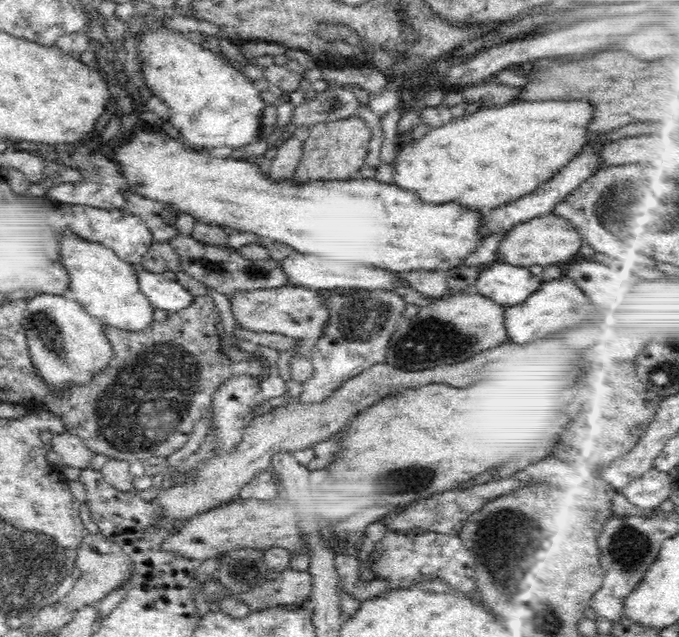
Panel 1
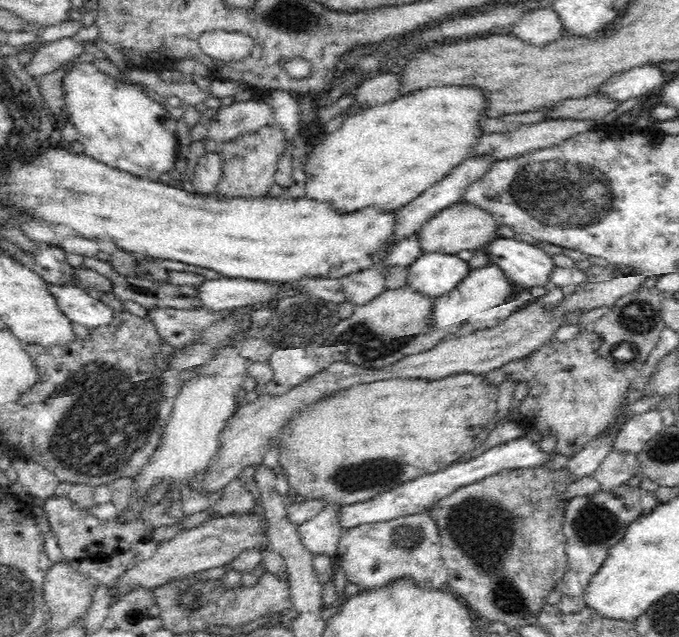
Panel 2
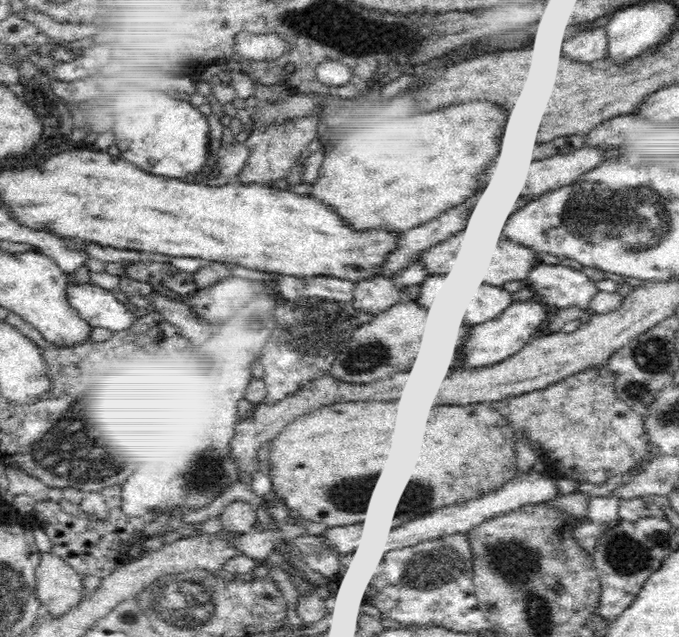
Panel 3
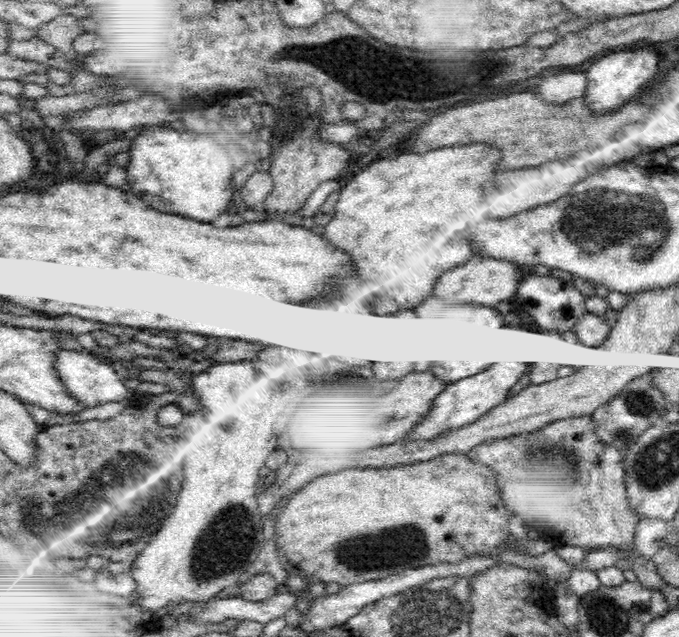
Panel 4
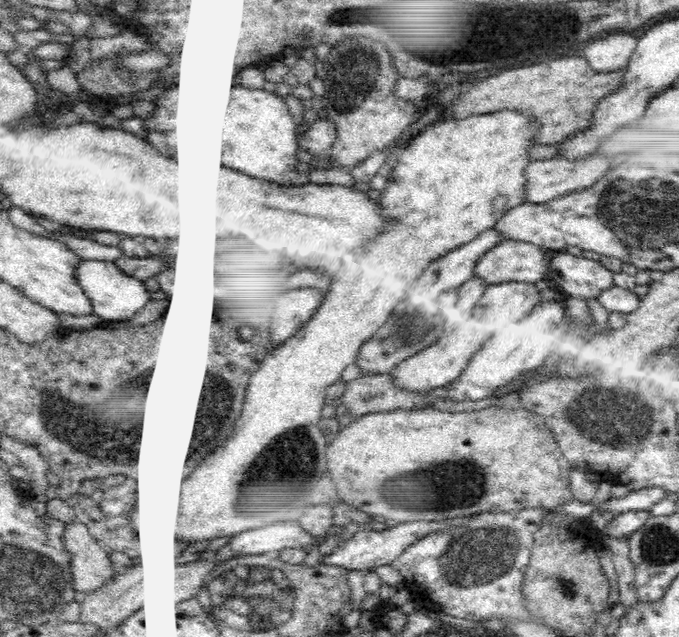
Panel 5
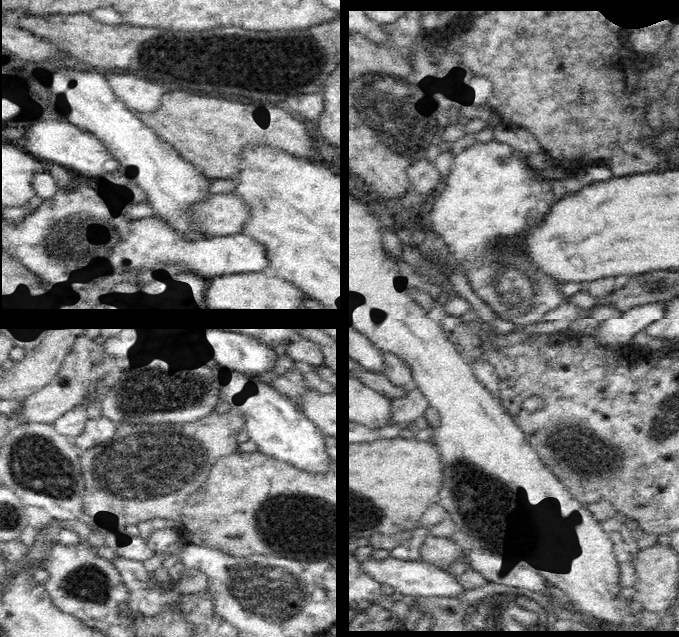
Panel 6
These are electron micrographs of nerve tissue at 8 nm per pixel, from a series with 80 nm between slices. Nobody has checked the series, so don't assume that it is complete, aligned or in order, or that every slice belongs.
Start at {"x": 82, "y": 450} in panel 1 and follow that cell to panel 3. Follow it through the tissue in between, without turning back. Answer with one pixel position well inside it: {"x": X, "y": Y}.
{"x": 19, "y": 483}

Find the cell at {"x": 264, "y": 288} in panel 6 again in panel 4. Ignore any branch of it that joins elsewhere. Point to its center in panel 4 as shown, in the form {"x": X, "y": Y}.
{"x": 479, "y": 282}

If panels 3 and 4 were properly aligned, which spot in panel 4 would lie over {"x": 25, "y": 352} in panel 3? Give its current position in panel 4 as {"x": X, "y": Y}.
{"x": 30, "y": 431}

